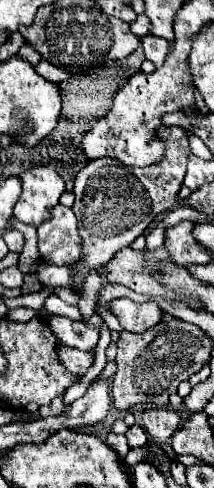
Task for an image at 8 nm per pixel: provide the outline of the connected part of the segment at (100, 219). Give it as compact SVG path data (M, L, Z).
M160 127L157 136L167 141L167 155L163 159L163 163L155 165L155 167L143 167L143 169L129 169L123 163L117 163L117 159L111 157L101 157L101 159L93 159L89 161L75 177L75 203L73 203L73 213L79 221L79 235L83 237L83 255L81 261L75 263L77 271L79 271L79 279L77 283L83 281L83 275L89 269L95 269L99 265L105 265L119 249L131 245L139 235L145 233L145 229L149 227L149 223L163 211L169 211L175 201L177 201L177 193L181 189L183 183L183 175L185 175L185 167L187 167L187 159L191 155L189 149L189 137L187 131L183 127Z

